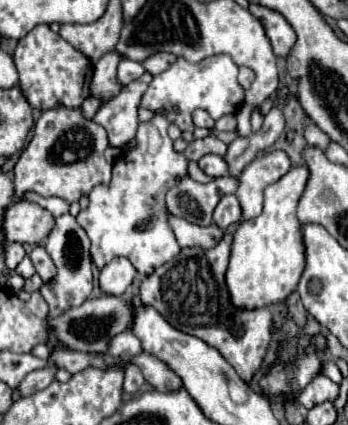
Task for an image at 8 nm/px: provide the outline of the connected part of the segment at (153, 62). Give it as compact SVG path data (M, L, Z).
M159 52L159 54L151 54L151 58L143 60L143 66L147 72L151 72L155 76L155 74L161 74L163 70L167 70L167 66L171 66L175 60L177 60L175 54Z

